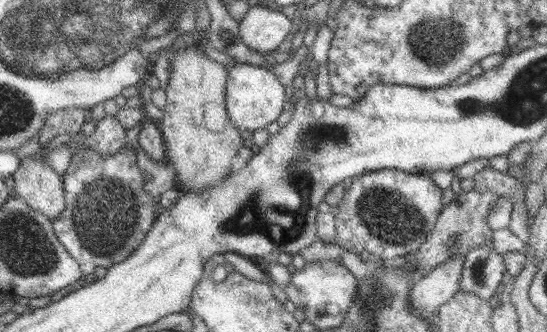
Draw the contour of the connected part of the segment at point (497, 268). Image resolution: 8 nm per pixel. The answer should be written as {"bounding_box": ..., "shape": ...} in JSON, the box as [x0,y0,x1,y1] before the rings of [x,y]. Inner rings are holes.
{"bounding_box":[458,243,507,301],"shape":[[[484,243],[468,250],[462,262],[462,272],[458,282],[458,290],[470,293],[481,300],[488,301],[500,282],[507,280],[502,255],[496,253],[491,245]]]}

